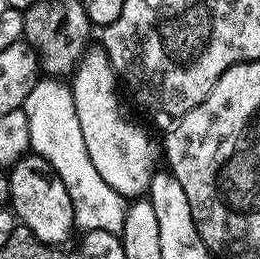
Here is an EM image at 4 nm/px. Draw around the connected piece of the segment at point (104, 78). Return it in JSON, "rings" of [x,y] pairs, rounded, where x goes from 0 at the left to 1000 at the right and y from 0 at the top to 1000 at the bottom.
{"rings":[[[365,170],[319,197],[265,301],[296,467],[312,475],[312,525],[327,525],[327,587],[358,618],[358,649],[388,664],[404,710],[492,772],[562,753],[581,726],[596,641],[596,548],[550,486],[500,471],[458,413],[458,347],[442,266],[392,174]]]}

